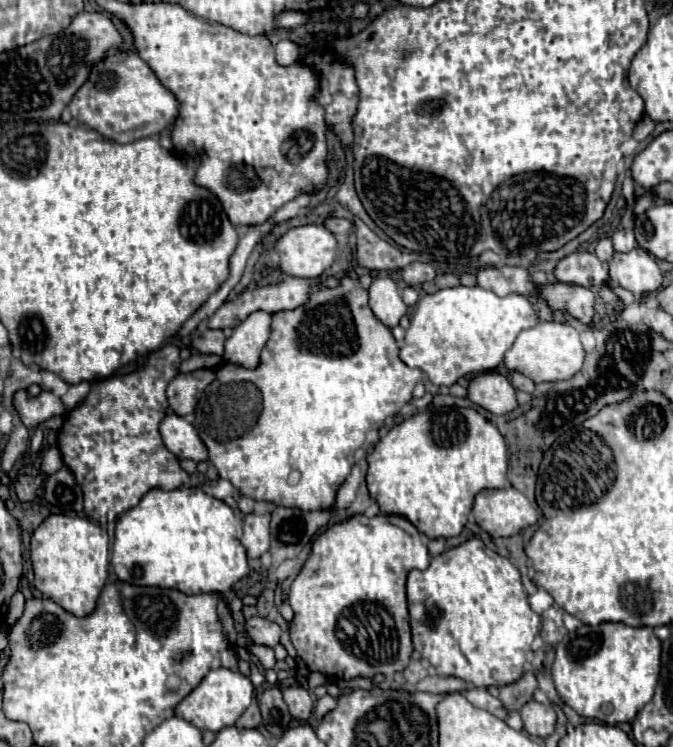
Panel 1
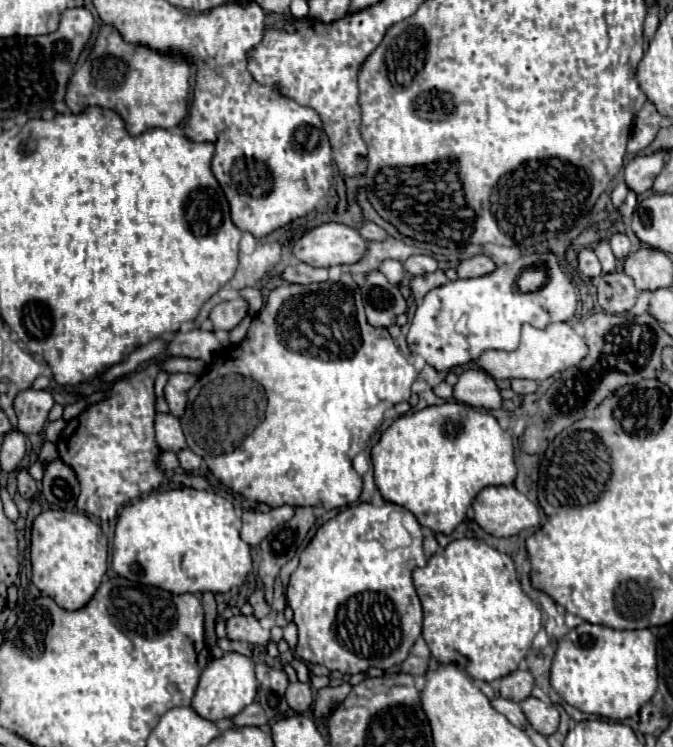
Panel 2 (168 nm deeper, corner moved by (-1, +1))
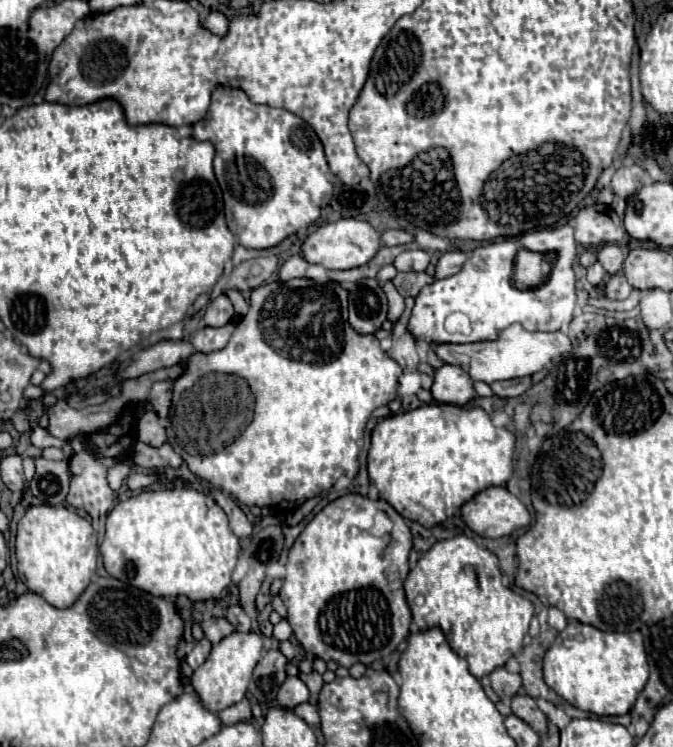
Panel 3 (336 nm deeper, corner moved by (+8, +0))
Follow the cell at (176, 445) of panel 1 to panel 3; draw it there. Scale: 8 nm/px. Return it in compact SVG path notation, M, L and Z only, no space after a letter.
M147 411L141 415L141 419L137 421L137 437L151 447L161 447L167 441L165 429L159 425L159 417L155 411Z

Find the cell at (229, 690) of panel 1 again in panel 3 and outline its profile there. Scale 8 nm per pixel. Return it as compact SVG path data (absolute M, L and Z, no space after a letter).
M235 631L231 635L227 635L223 641L219 641L217 645L213 645L211 655L207 657L207 661L195 669L191 683L195 693L201 697L203 705L207 709L211 709L213 713L219 713L223 709L227 709L229 705L239 703L245 693L247 693L247 685L251 681L253 669L261 657L263 651L263 635L261 633L253 633L253 631Z

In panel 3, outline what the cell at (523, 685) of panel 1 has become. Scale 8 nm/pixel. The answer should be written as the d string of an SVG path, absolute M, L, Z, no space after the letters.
M505 667L495 669L495 671L489 675L489 679L491 679L493 691L495 691L501 699L513 697L513 695L517 695L519 689L521 689L521 675L509 673Z

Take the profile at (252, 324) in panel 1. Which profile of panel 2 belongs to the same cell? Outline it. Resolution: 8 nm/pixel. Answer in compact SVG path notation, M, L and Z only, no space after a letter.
M246 316L236 328L232 328L232 330L228 332L228 340L230 340L232 346L236 346L236 344L240 344L240 340L244 340L244 336L248 334L250 324L252 324L252 316Z

